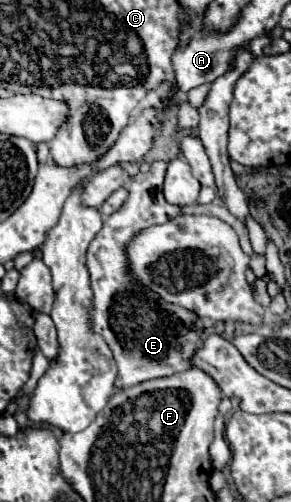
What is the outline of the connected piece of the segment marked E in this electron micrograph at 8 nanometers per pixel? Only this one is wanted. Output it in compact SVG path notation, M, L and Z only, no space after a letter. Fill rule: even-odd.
M152 162L152 168L142 174L138 172L128 186L128 200L118 212L104 220L102 230L90 242L86 252L86 266L92 288L90 328L100 334L114 354L118 376L114 382L116 390L136 386L146 380L172 376L192 366L192 356L202 348L204 324L194 312L164 302L156 292L146 288L130 270L126 246L144 228L164 224L182 214L180 206L172 206L162 196L166 162Z

